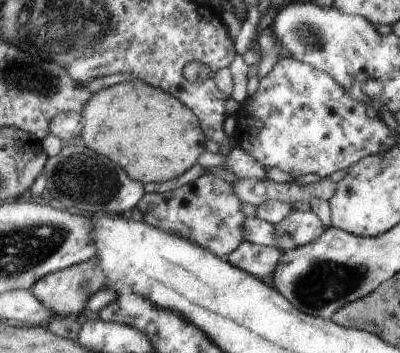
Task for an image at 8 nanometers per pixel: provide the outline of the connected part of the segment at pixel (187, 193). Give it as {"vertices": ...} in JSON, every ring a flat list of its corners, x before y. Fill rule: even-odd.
{"vertices":[[208,173,168,193,145,193,137,208,144,222,151,226,197,243,225,258,244,242,244,225,248,218,242,212,241,204,230,182]]}

